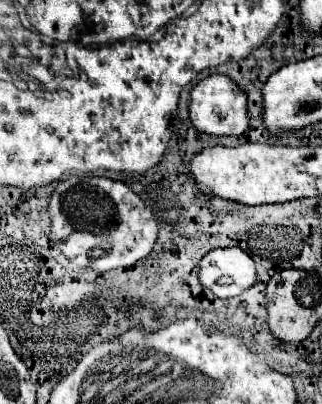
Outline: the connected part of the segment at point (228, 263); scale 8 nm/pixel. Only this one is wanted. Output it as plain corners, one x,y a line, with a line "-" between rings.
239,247
213,249
199,263
199,281
219,299
241,295
255,281
255,263

